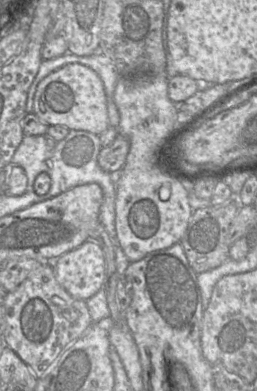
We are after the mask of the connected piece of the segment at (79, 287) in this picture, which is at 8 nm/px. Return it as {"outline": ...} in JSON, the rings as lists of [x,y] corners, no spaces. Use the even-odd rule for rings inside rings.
{"outline":[[[87,240],[55,259],[53,269],[58,283],[76,299],[86,301],[106,283],[103,250],[92,241]]]}

